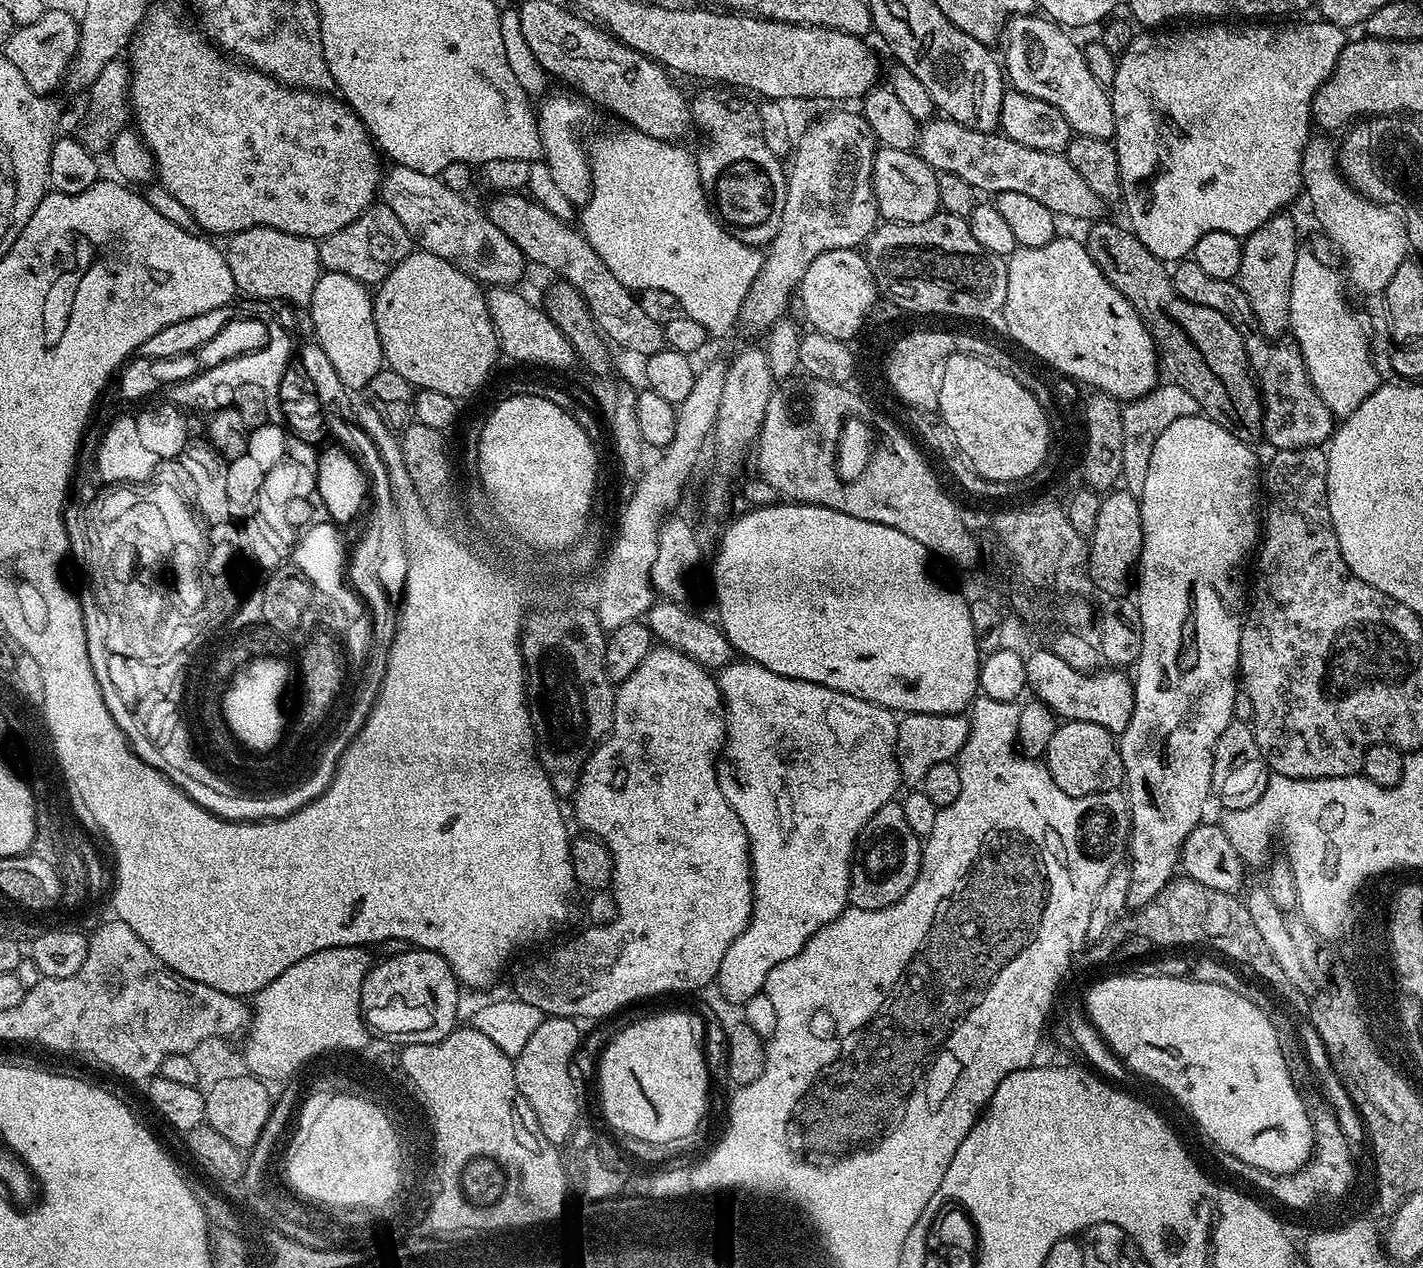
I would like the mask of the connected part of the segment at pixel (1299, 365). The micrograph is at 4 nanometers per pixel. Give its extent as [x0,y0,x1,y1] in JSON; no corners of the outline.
[1244,330,1334,452]

